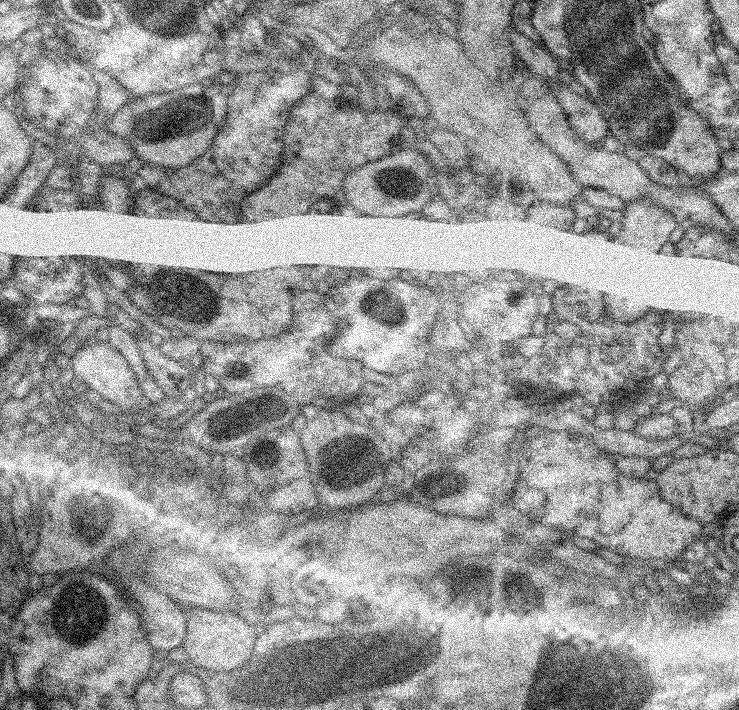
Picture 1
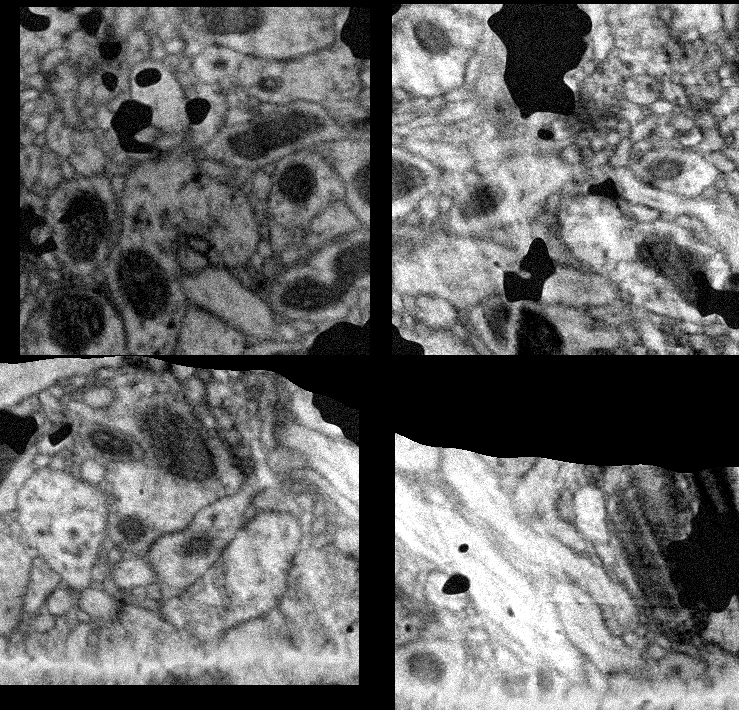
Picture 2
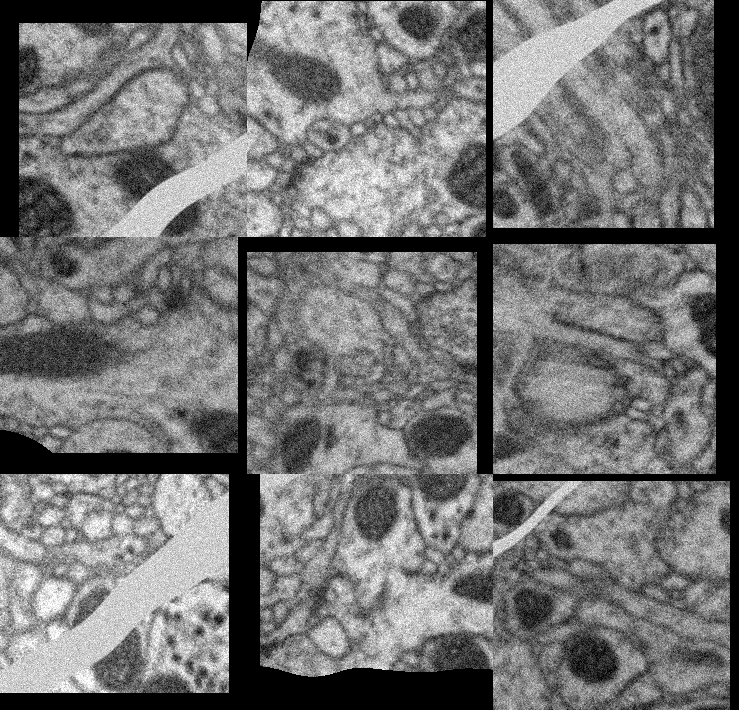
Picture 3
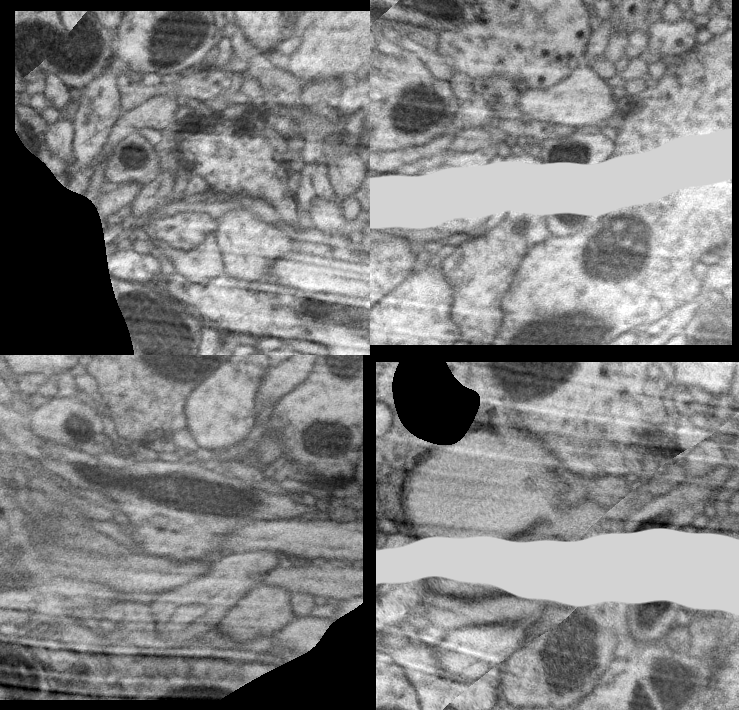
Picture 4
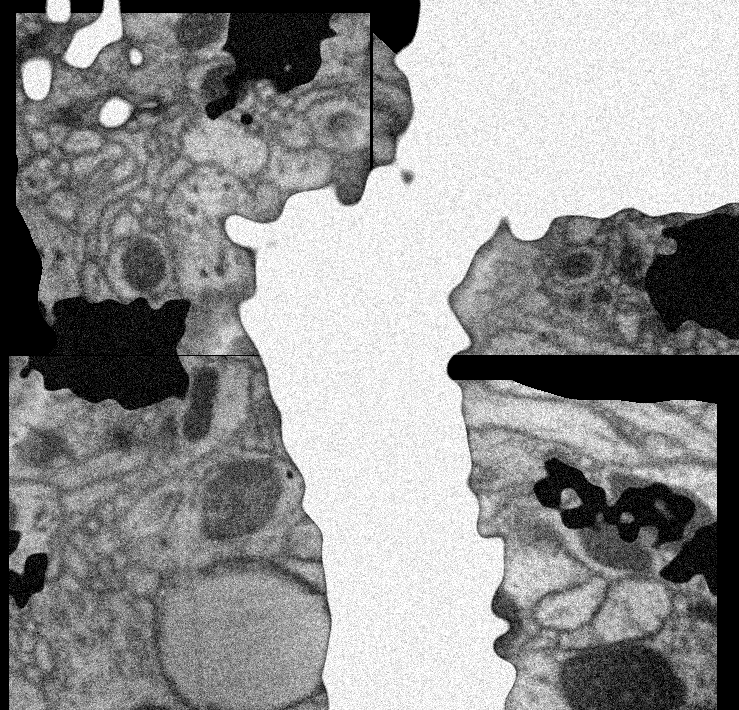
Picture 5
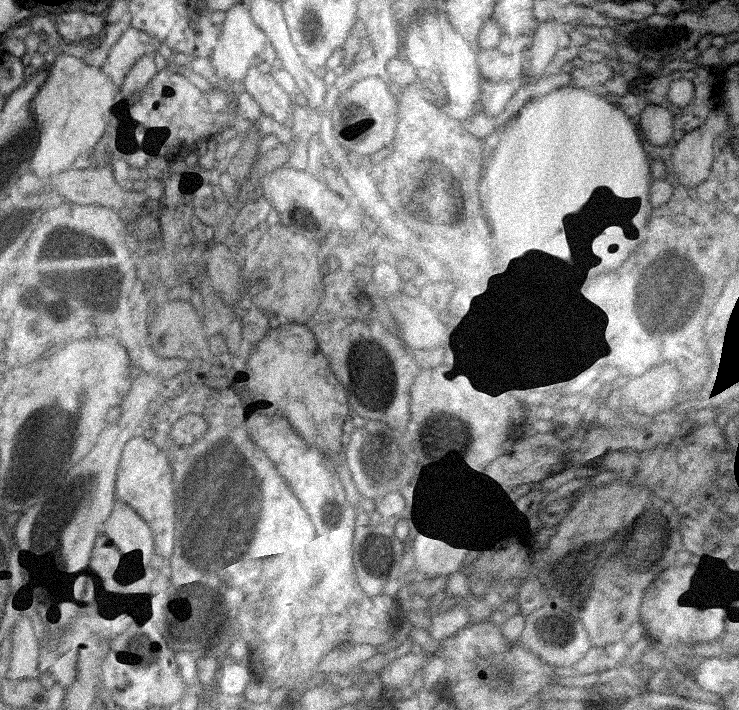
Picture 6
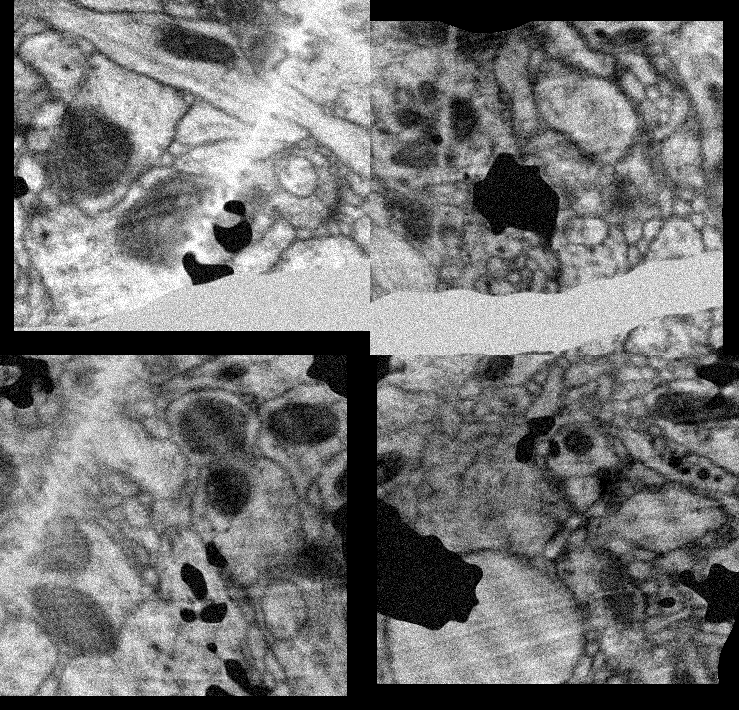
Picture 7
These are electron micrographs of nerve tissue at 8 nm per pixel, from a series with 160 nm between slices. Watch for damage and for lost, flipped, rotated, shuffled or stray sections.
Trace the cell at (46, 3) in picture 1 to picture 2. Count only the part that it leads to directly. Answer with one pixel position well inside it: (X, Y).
(186, 467)

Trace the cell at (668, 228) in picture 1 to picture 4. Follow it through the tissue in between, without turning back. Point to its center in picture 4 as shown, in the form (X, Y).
(248, 246)

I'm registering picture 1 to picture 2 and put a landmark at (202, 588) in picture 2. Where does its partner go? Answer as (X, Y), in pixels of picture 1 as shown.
(205, 157)

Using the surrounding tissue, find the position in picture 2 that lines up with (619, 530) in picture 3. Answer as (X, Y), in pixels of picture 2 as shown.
(323, 68)

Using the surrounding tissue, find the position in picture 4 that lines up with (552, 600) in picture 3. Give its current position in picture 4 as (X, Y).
(497, 130)

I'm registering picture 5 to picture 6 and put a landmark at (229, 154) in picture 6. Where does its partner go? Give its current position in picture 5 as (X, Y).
(637, 317)

